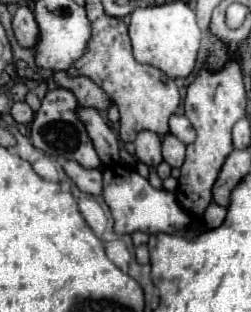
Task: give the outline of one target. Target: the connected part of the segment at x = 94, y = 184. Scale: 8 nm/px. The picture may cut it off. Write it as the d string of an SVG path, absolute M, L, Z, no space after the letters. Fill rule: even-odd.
M66 162L64 172L70 176L70 180L84 192L92 196L102 196L102 172L100 170L88 170L80 166L78 162Z

